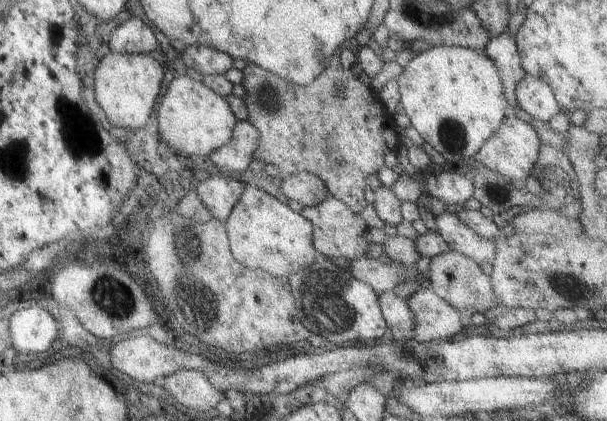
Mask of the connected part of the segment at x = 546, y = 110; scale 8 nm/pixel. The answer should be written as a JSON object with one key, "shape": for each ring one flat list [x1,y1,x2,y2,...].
{"shape":[[525,75,516,87,518,107,539,121,549,121,560,112,551,88,539,78]]}

